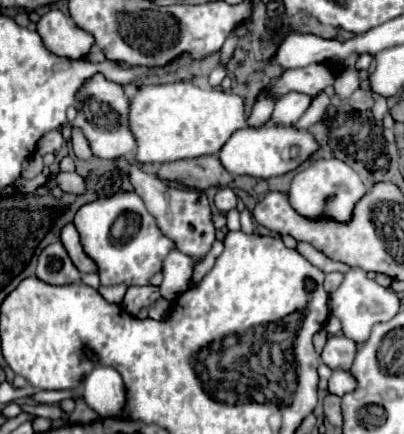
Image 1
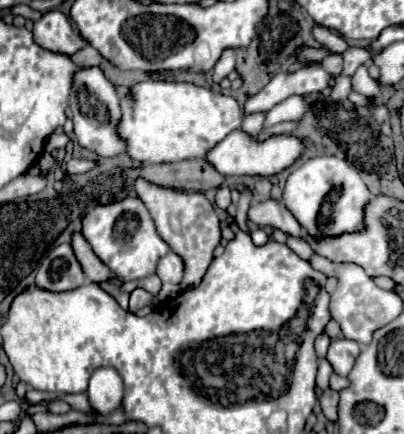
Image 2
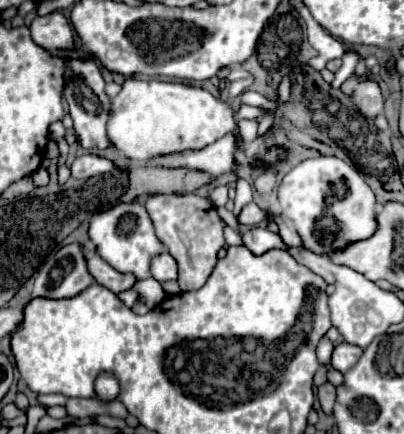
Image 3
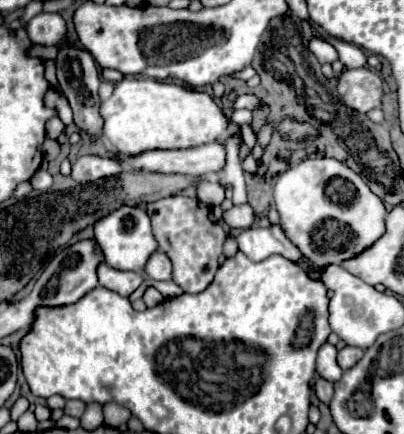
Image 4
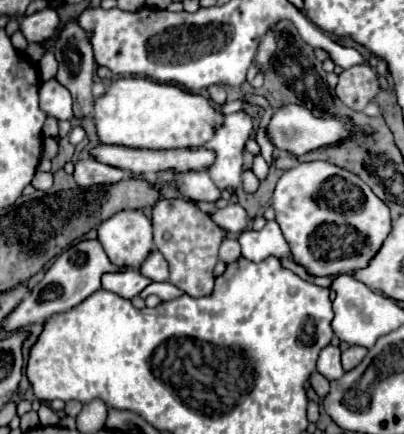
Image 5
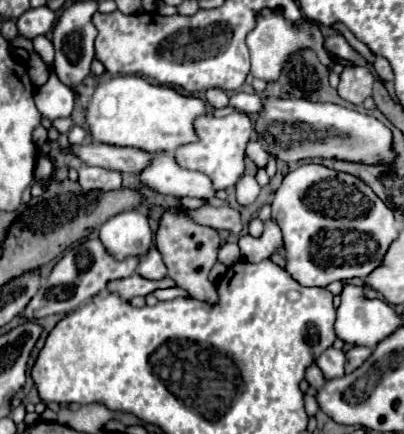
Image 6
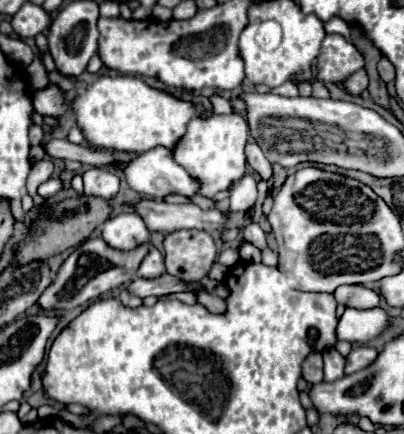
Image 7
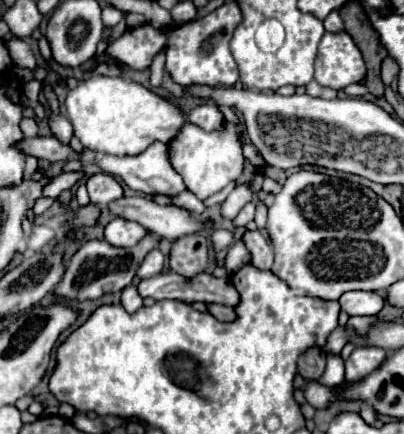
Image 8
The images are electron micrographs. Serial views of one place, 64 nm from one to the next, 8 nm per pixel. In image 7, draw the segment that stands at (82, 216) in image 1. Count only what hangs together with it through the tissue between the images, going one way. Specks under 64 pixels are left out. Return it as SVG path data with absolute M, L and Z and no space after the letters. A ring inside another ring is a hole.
M126 212L104 222L102 238L116 250L134 250L142 242L150 240L150 232L140 216Z

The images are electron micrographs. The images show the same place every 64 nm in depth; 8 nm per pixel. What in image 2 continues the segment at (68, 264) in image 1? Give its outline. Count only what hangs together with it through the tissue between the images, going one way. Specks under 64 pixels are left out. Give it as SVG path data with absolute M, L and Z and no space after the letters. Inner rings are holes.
M60 244L52 248L38 266L36 288L48 292L68 292L80 288L86 282L86 276L72 252L72 244Z

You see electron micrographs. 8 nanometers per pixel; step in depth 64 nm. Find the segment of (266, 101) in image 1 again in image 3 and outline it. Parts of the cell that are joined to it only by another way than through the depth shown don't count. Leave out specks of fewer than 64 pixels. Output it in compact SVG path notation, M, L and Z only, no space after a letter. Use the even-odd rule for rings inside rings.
M238 120L238 126L240 126L240 136L244 142L252 142L256 138L256 130L258 130L256 120Z

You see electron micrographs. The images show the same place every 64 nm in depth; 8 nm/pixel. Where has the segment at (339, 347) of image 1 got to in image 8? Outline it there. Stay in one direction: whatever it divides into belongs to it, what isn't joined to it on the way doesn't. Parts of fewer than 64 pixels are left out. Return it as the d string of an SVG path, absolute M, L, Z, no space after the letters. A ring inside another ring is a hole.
M354 348L354 352L346 360L346 372L350 372L350 382L362 380L364 376L372 374L376 368L380 368L386 356L388 352L382 348Z

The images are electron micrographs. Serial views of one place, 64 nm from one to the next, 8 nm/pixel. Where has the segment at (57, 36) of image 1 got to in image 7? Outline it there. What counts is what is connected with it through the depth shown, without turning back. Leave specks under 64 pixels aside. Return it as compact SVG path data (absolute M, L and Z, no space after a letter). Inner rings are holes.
M24 2L24 8L10 18L10 24L20 38L34 38L48 28L50 14L32 2Z

